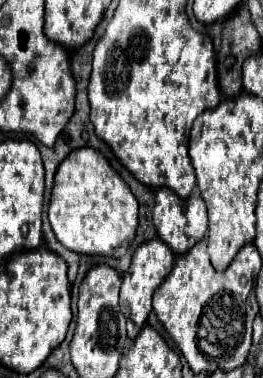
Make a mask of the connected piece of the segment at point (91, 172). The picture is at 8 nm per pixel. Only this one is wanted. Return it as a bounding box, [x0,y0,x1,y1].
[48,148,138,258]

